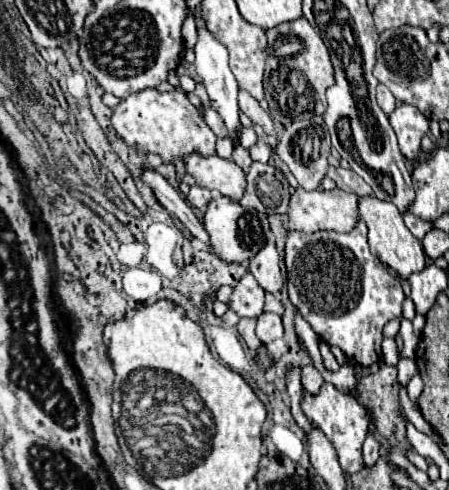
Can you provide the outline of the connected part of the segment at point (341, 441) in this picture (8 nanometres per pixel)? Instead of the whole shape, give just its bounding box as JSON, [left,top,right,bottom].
[301,383,369,473]

